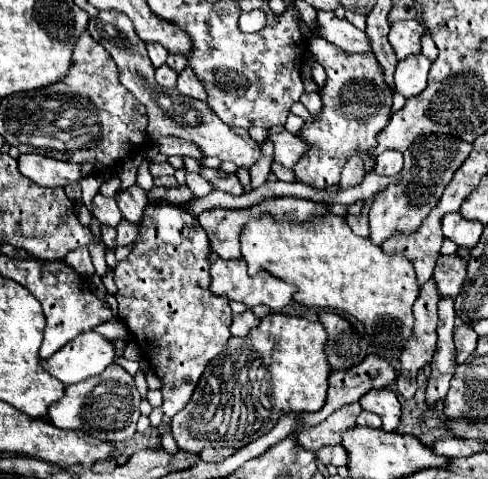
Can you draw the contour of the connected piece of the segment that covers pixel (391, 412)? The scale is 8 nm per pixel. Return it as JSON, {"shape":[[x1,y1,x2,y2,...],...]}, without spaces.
{"shape":[[392,388,370,390,366,396,362,396,360,406,362,410,370,410,382,418,382,430,396,432,400,422,400,402]]}

